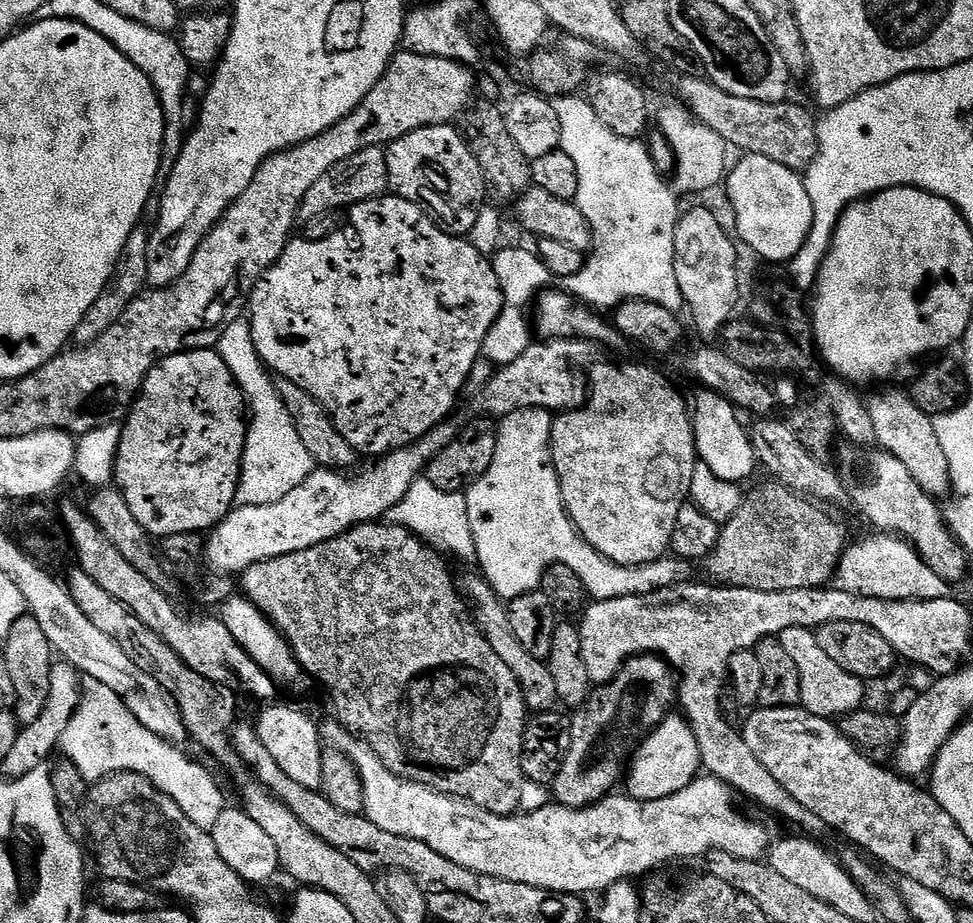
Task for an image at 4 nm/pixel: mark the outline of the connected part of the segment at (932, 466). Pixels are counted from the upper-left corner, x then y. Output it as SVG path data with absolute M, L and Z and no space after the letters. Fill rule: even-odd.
M907 391L876 392L872 397L867 397L866 403L870 419L874 422L876 444L894 458L898 458L898 462L902 462L906 470L910 470L914 482L922 486L926 495L933 498L940 498L943 492L945 495L952 479L942 442L938 442L938 434L934 430L933 417L918 410Z

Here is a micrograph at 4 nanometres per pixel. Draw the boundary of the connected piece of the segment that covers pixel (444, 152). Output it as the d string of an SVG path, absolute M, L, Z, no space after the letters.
M447 124L430 126L417 132L411 132L408 136L403 136L400 140L394 140L387 145L388 183L395 195L414 202L424 209L445 232L464 238L474 230L478 214L486 204L484 195L489 195L490 188L484 179L484 171L478 158L474 158L469 141L465 137L463 140L454 129L455 127Z

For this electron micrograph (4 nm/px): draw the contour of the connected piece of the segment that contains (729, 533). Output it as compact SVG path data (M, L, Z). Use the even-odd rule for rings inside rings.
M775 482L769 485L769 488L760 488L750 494L748 492L740 511L723 525L720 543L706 560L709 574L716 579L713 581L721 585L759 592L801 592L807 588L824 588L827 580L837 575L838 565L845 555L847 530L828 513L831 511L827 507L817 501Z

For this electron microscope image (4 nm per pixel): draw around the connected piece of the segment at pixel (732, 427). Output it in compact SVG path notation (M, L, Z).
M700 390L694 400L692 412L692 429L696 438L696 454L706 466L722 480L722 482L743 485L743 480L748 480L758 472L756 451L752 445L749 429L739 420L737 409L734 405L719 396L716 392Z

